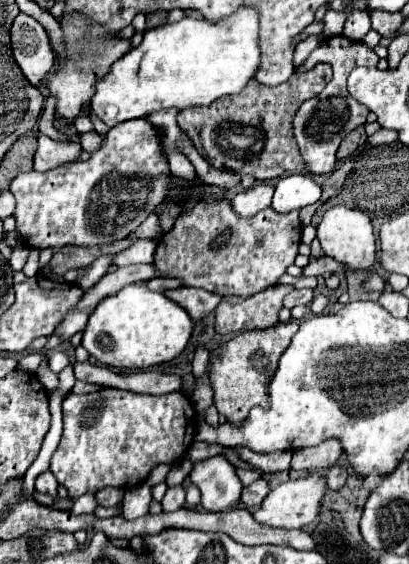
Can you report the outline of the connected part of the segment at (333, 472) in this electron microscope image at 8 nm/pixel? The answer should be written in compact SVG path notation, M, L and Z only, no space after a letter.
M333 465L329 471L327 471L327 481L329 481L329 489L331 491L339 491L343 485L345 485L345 479L349 477L347 469L339 467L339 465Z

